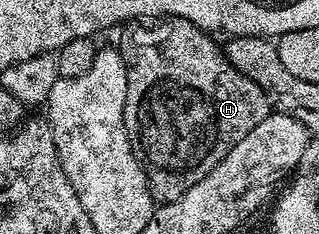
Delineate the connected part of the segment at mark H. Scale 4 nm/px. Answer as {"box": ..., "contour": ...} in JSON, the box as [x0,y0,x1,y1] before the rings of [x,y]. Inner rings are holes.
{"box":[119,17,271,204],"contour":[[[161,17],[148,25],[133,21],[122,31],[125,32],[119,50],[127,69],[125,128],[145,168],[149,192],[158,204],[170,203],[183,197],[191,185],[203,181],[240,139],[271,114],[271,104],[251,77],[243,77],[227,61],[222,44],[217,44],[210,32],[199,29],[191,21],[176,17]]]}

